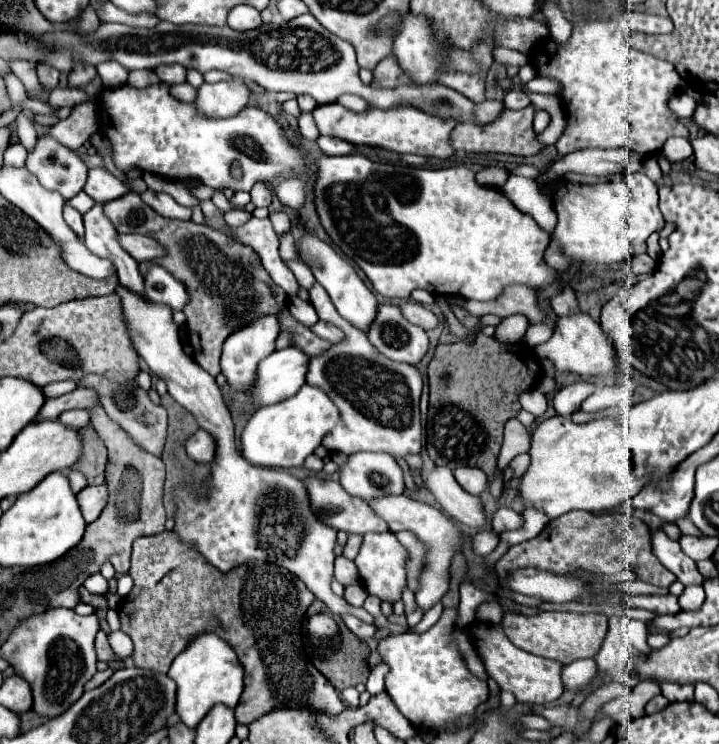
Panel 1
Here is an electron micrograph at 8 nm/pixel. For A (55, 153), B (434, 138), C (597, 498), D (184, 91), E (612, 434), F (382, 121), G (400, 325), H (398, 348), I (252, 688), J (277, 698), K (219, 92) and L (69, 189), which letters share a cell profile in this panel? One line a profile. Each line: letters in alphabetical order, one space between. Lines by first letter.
A L
B F
C E
D
G H
I J
K

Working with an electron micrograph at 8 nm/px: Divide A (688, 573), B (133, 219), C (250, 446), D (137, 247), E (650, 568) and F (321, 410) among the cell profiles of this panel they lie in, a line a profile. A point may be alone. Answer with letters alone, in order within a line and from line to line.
A
B
C F
D
E

